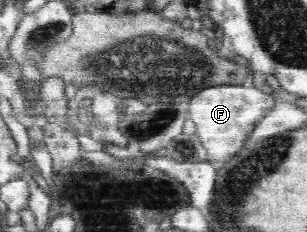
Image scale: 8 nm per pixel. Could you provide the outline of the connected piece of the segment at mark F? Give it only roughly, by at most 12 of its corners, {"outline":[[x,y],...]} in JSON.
{"outline":[[241,84],[193,95],[188,115],[211,163],[239,153],[276,104]]}

